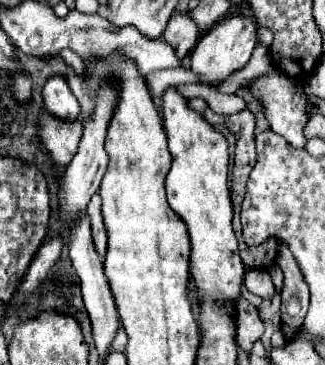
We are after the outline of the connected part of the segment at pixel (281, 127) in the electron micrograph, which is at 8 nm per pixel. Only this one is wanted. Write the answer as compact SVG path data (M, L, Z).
M273 70L273 74L257 78L247 90L255 98L263 100L263 106L265 106L271 130L277 132L277 134L281 134L293 148L305 148L307 138L303 136L303 128L305 128L305 120L309 116L307 116L307 96L303 92L301 82L297 78L285 76L281 70Z

